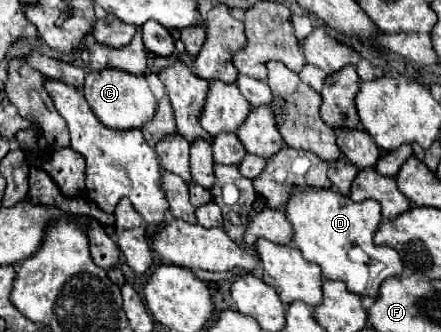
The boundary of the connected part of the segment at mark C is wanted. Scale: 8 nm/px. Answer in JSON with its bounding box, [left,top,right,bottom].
[82,69,156,131]

